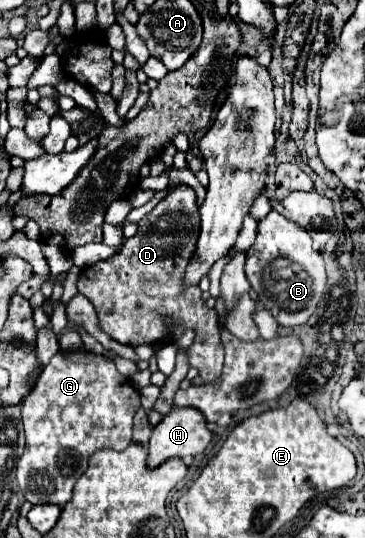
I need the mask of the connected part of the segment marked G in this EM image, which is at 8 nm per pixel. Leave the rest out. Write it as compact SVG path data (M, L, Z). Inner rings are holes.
M58 351L42 369L32 393L26 395L22 407L22 423L26 433L24 453L16 461L18 487L26 501L66 505L72 499L74 483L84 475L88 457L100 449L124 451L132 443L132 417L140 407L140 393L118 373L114 361L90 351Z

